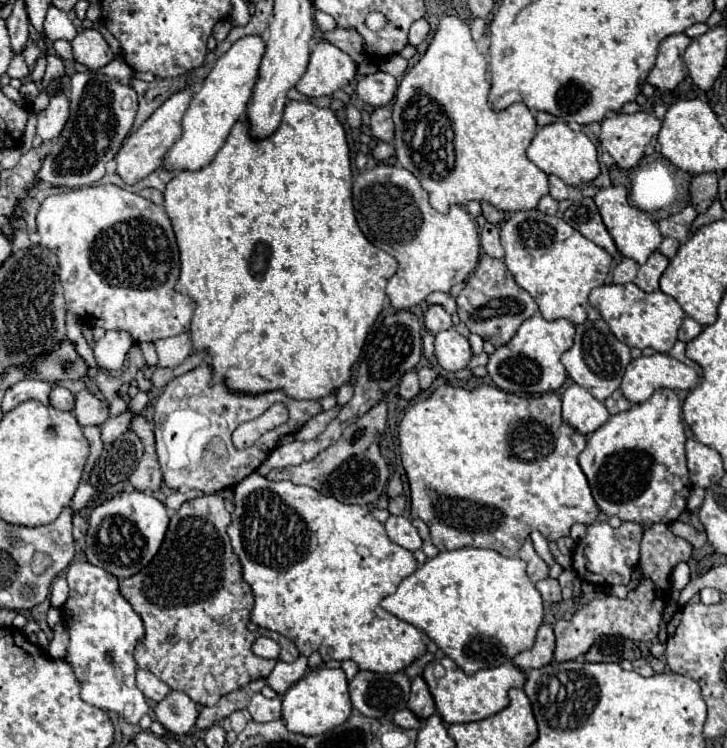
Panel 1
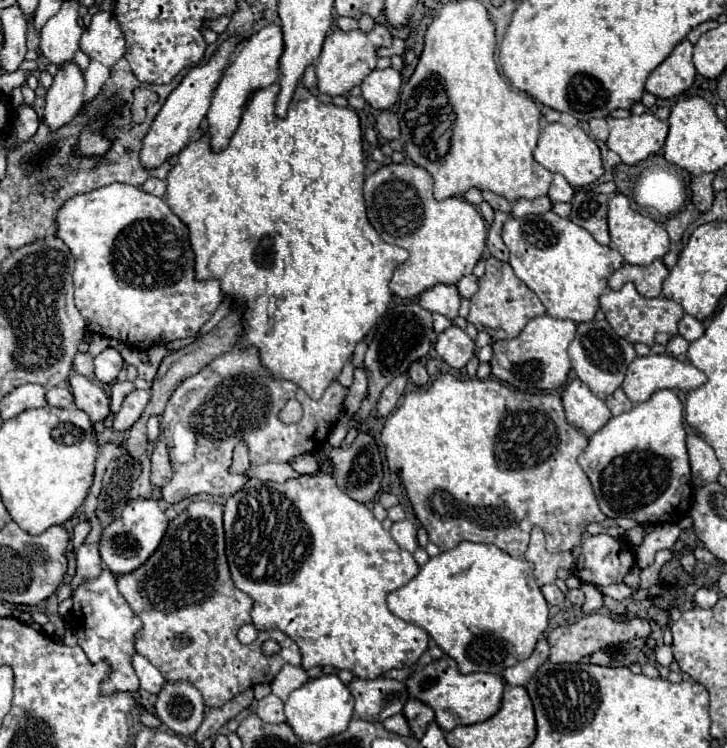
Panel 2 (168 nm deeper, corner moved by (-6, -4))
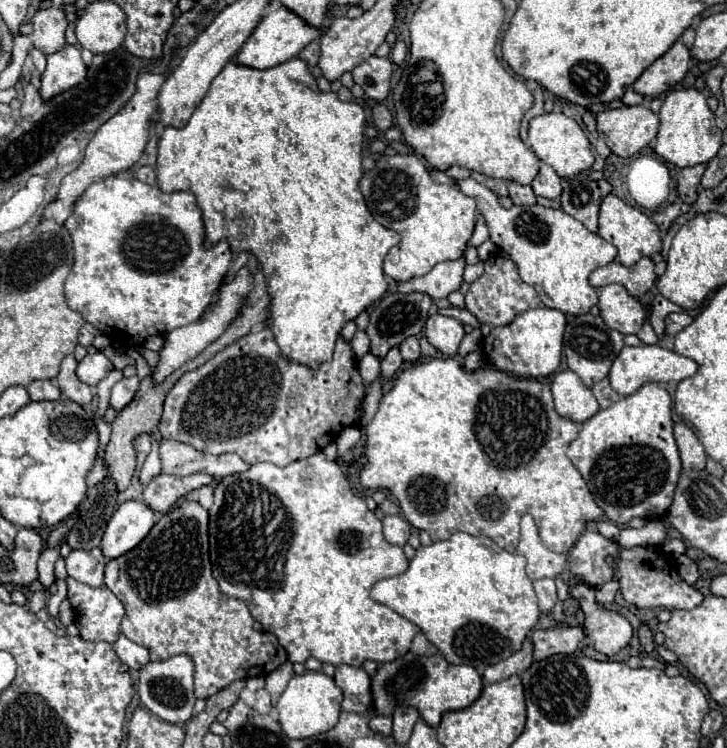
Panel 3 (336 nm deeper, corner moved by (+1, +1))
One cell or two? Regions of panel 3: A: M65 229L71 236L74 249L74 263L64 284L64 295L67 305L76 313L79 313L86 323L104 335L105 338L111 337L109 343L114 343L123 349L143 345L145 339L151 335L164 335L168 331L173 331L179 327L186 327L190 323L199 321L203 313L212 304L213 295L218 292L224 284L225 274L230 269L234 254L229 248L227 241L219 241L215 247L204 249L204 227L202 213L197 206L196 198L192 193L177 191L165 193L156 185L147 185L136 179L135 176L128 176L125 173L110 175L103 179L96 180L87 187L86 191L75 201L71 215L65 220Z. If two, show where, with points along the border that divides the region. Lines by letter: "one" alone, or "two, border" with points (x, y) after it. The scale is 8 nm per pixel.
A: one

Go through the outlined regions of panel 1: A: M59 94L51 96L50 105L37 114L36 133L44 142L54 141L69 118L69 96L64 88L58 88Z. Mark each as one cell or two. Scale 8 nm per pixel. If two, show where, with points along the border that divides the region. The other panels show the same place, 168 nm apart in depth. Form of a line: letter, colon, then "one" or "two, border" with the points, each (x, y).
A: one

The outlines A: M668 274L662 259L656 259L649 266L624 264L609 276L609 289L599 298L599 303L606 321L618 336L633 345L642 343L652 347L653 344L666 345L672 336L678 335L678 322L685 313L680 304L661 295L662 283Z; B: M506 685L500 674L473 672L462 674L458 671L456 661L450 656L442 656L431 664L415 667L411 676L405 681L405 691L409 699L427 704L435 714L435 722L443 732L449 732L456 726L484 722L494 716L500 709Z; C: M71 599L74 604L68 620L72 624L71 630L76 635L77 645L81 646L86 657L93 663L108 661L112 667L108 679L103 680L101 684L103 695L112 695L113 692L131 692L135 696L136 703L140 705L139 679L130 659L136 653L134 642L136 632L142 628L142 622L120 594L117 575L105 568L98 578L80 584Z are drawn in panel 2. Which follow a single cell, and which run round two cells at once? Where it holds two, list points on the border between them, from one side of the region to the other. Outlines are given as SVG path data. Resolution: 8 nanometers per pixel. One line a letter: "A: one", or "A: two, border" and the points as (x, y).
A: two, border (609, 289), (618, 289), (624, 283), (630, 282), (644, 297), (661, 296)
B: one
C: one

